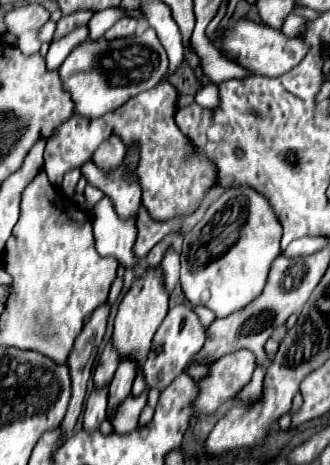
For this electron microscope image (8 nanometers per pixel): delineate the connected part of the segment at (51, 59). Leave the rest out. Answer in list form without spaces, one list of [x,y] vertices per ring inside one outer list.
[[[83,26],[83,28],[73,30],[71,34],[59,38],[59,40],[53,40],[51,46],[49,46],[49,52],[47,52],[47,66],[49,66],[51,70],[53,70],[53,68],[57,70],[57,68],[63,64],[63,60],[69,56],[69,52],[71,52],[75,46],[83,44],[87,38],[89,38],[89,30],[87,30],[87,26]]]

